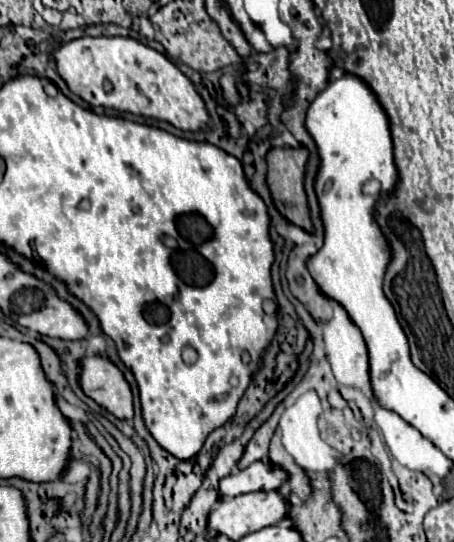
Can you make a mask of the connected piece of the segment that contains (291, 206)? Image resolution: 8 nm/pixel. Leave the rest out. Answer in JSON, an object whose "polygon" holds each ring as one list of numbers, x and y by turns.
{"polygon":[[274,147,272,151,268,151,266,161,268,161,268,185,272,191,272,199,274,205,278,207,278,211,294,225,306,229,308,233,312,233,314,223,310,219,310,207,308,207,308,199,306,199,306,191,304,191,304,177,306,177,306,163,308,163,308,149,300,147,300,149,282,149,282,147]]}

